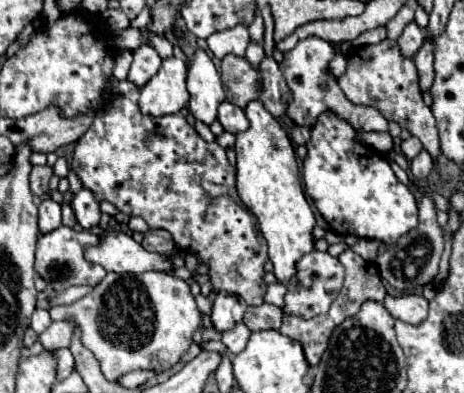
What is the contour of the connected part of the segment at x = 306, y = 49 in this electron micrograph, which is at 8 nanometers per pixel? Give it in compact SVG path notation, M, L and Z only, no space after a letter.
M309 36L305 40L299 40L299 44L293 50L283 54L281 72L285 74L285 80L287 80L287 84L289 84L291 92L293 92L293 100L291 100L289 108L287 108L287 116L295 124L311 128L321 112L333 110L337 116L345 118L357 130L385 132L387 130L385 116L377 108L349 102L345 98L343 90L339 88L337 78L333 78L333 74L329 74L329 62L335 58L335 54L337 54L337 44L325 42L323 38L317 38L317 36Z

